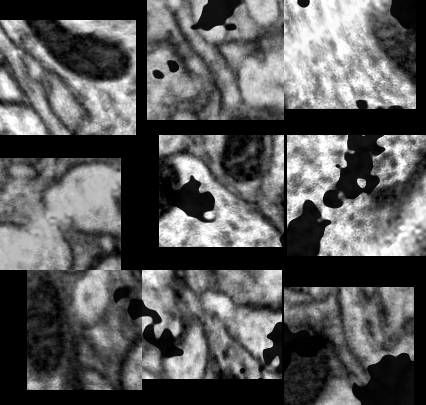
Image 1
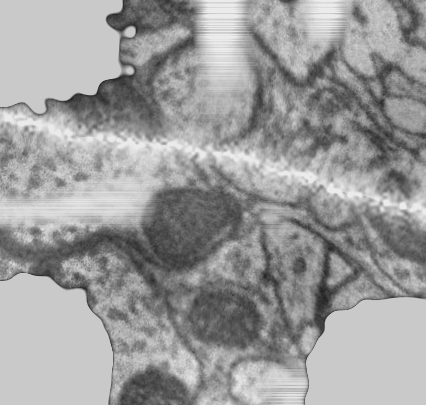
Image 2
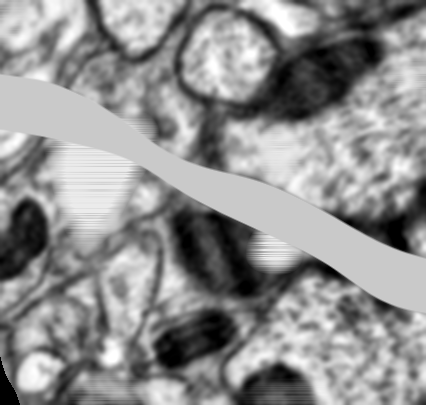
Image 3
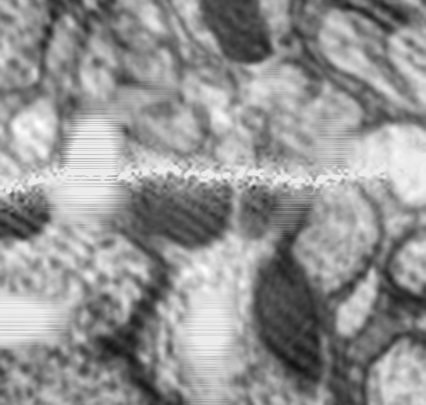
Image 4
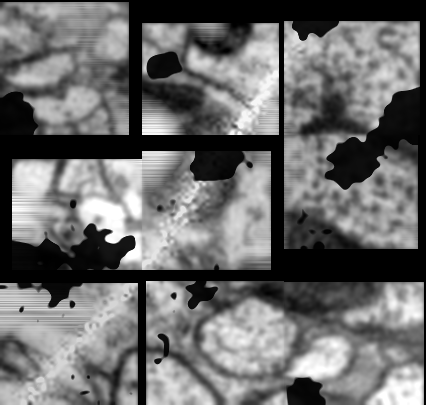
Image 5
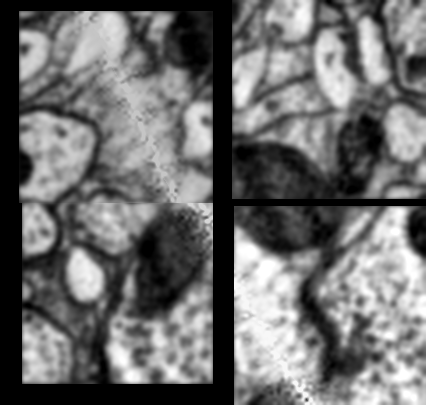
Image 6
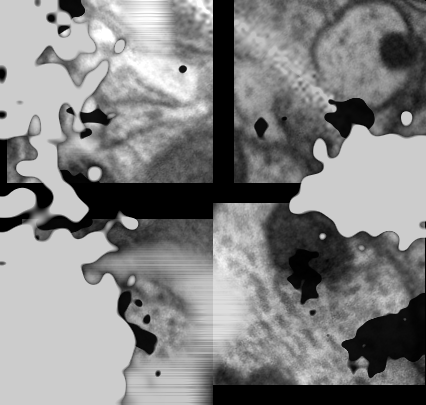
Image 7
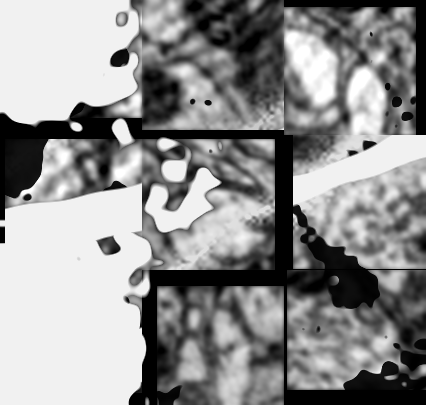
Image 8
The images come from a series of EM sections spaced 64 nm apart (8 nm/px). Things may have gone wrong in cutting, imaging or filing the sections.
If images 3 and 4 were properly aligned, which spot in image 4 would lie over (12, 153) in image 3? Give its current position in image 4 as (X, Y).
(321, 47)

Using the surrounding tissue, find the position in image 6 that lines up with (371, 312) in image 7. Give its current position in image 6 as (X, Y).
(143, 346)

